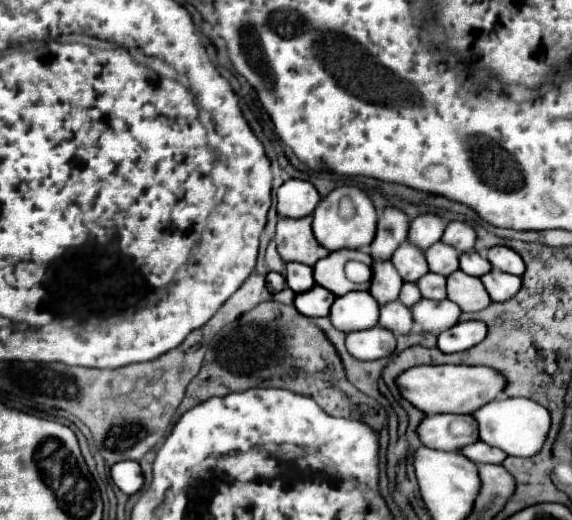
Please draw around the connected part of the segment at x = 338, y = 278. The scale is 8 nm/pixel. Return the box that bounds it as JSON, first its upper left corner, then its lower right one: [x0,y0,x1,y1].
[314,250,372,296]

